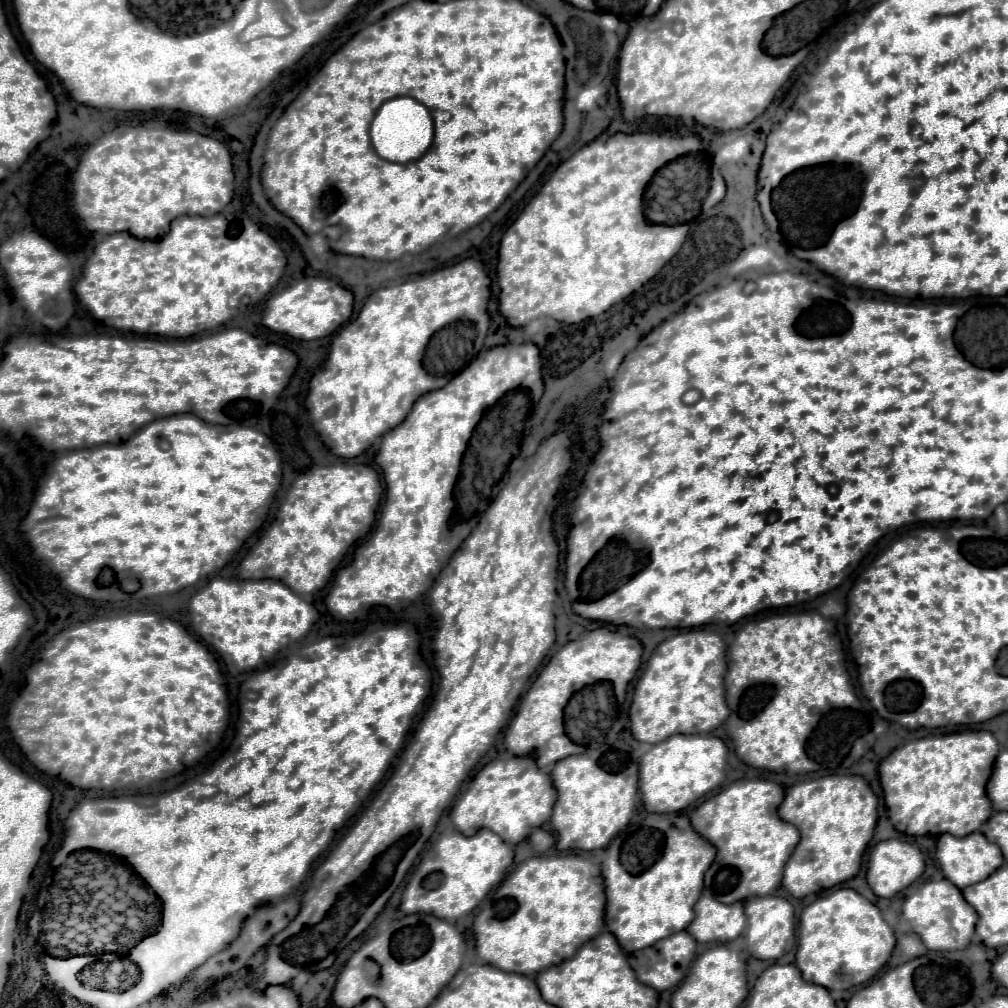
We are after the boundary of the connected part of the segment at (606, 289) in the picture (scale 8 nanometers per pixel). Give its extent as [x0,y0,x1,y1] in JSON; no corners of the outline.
[498,132,702,328]

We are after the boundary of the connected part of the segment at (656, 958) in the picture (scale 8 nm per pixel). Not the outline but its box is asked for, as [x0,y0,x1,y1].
[628,930,696,992]

